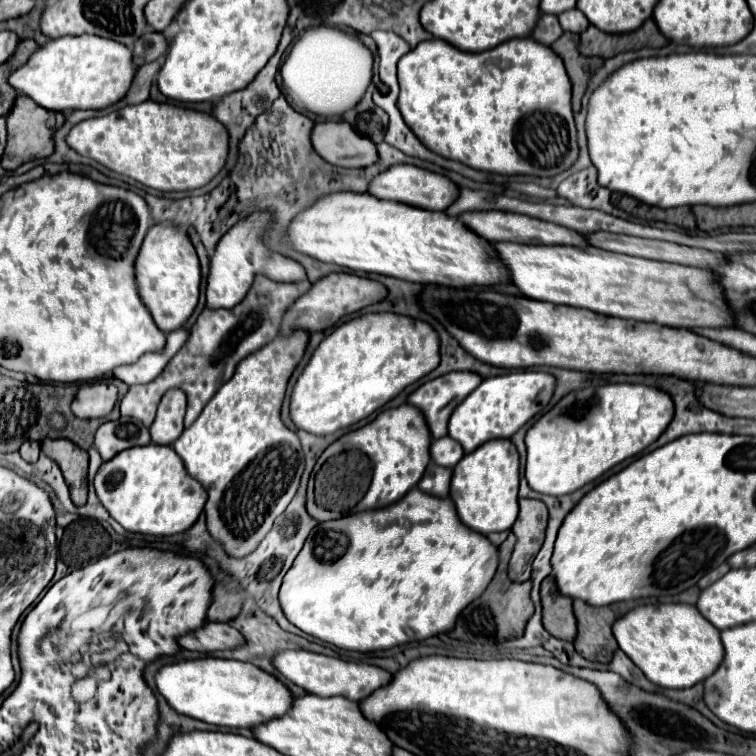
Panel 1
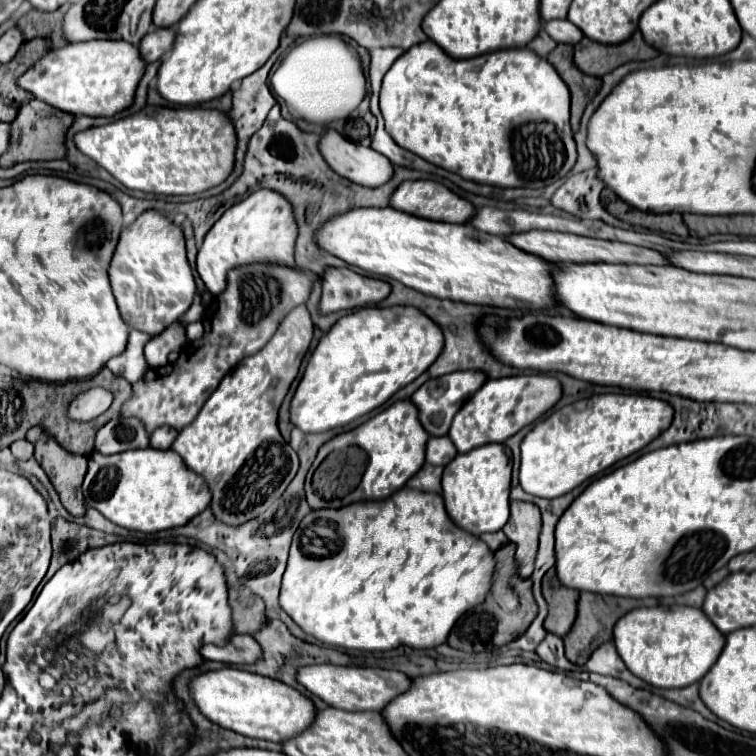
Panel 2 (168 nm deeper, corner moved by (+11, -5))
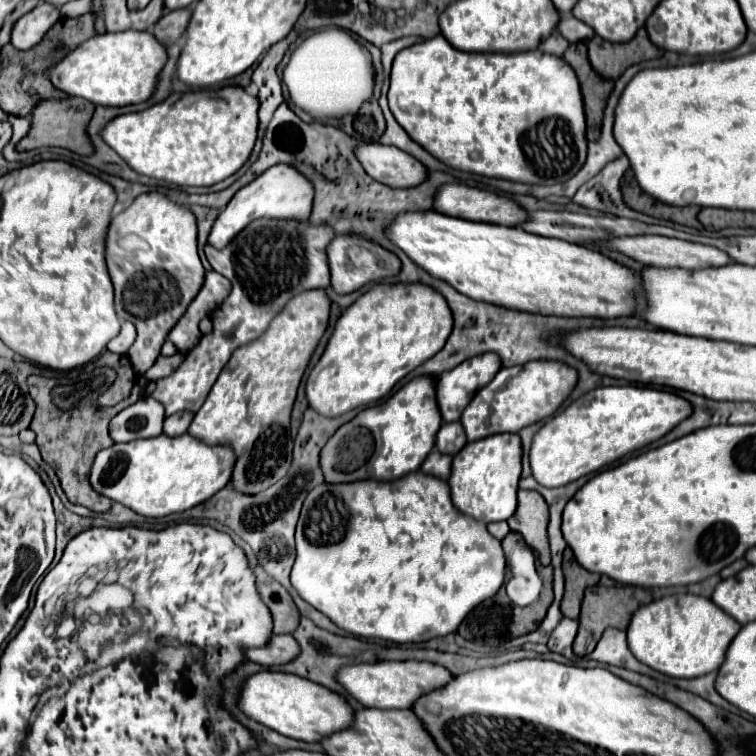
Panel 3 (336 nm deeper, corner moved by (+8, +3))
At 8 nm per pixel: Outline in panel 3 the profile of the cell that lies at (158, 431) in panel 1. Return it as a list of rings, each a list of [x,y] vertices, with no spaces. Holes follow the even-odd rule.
[[[192,411],[174,413],[174,415],[166,417],[166,421],[164,421],[164,433],[170,435],[170,437],[184,435],[188,431],[188,425],[192,423],[192,419],[194,419],[194,413]]]

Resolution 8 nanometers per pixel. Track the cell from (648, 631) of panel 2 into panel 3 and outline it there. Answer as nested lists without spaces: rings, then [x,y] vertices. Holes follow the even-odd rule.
[[[682,593],[668,595],[640,607],[628,625],[628,647],[644,665],[670,677],[702,677],[718,671],[724,663],[730,641],[740,631],[740,623],[728,617],[710,599]]]

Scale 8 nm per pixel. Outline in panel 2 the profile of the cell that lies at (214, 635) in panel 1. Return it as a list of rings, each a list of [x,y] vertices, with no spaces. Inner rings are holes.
[[[231,635],[225,645],[203,645],[199,649],[201,657],[209,661],[221,661],[221,663],[253,663],[261,657],[261,647],[251,635]]]

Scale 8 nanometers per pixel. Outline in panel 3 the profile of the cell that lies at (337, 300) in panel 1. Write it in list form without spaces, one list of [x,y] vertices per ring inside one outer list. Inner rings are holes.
[[[336,237],[328,245],[328,263],[332,271],[332,287],[340,295],[352,293],[370,281],[382,281],[386,277],[394,277],[402,267],[400,259],[392,251],[364,237]]]

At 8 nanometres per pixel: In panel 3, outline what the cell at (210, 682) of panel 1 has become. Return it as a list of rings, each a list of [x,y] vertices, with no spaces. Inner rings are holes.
[[[262,671],[252,675],[248,683],[244,683],[240,709],[280,735],[306,743],[320,743],[324,737],[338,733],[340,729],[348,729],[348,721],[354,713],[350,703],[340,693],[334,693],[324,685],[320,687],[304,677],[280,671]]]

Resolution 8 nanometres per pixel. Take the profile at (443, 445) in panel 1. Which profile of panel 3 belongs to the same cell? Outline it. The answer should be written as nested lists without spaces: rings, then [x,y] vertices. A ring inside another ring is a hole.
[[[460,421],[444,423],[436,435],[436,447],[446,455],[456,455],[466,445],[466,433]]]

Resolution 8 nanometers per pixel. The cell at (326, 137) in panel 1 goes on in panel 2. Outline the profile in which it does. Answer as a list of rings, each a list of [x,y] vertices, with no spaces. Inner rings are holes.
[[[329,129],[321,137],[319,149],[327,165],[353,183],[365,187],[379,187],[387,183],[393,175],[393,167],[387,157],[373,151],[371,147],[347,141],[335,129]]]

